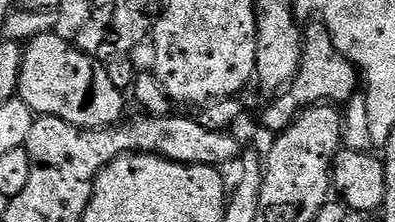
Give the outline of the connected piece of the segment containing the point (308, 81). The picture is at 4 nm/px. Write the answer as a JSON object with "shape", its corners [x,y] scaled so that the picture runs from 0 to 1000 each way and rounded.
{"shape":[[[792,90],[767,135],[762,297],[752,315],[752,338],[742,347],[727,401],[704,419],[694,437],[704,441],[663,505],[661,550],[676,581],[691,586],[689,595],[709,595],[724,586],[762,518],[762,500],[815,468],[871,468],[881,459],[886,432],[906,419],[906,405],[909,320],[904,302],[843,212],[828,122],[810,90]]]}

